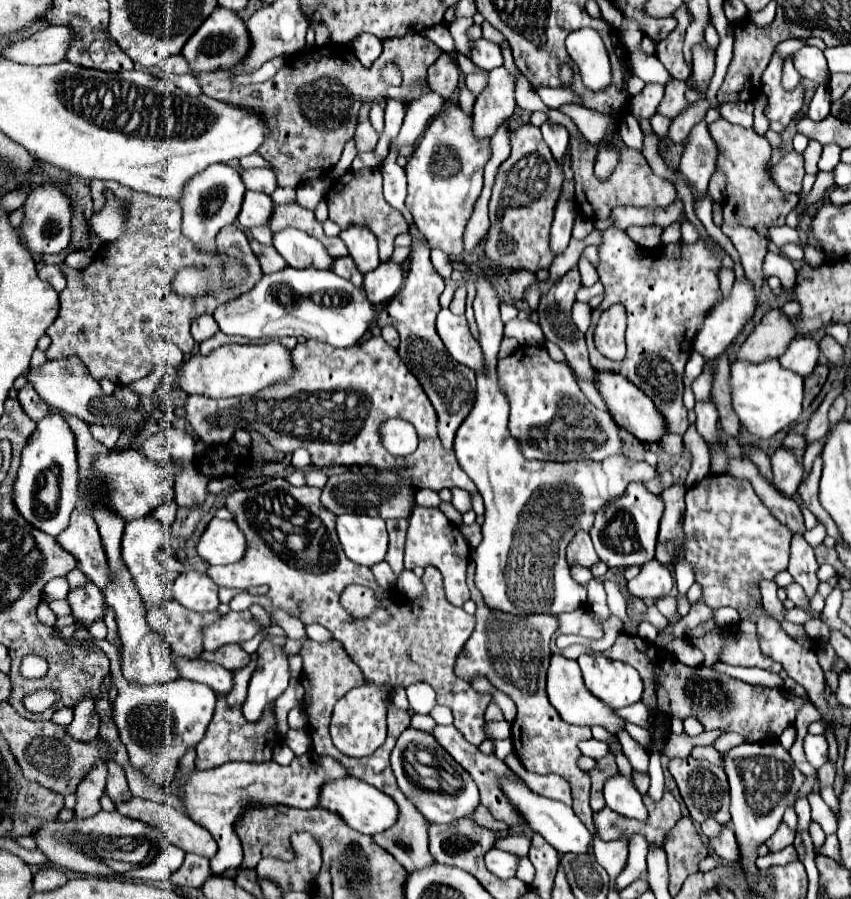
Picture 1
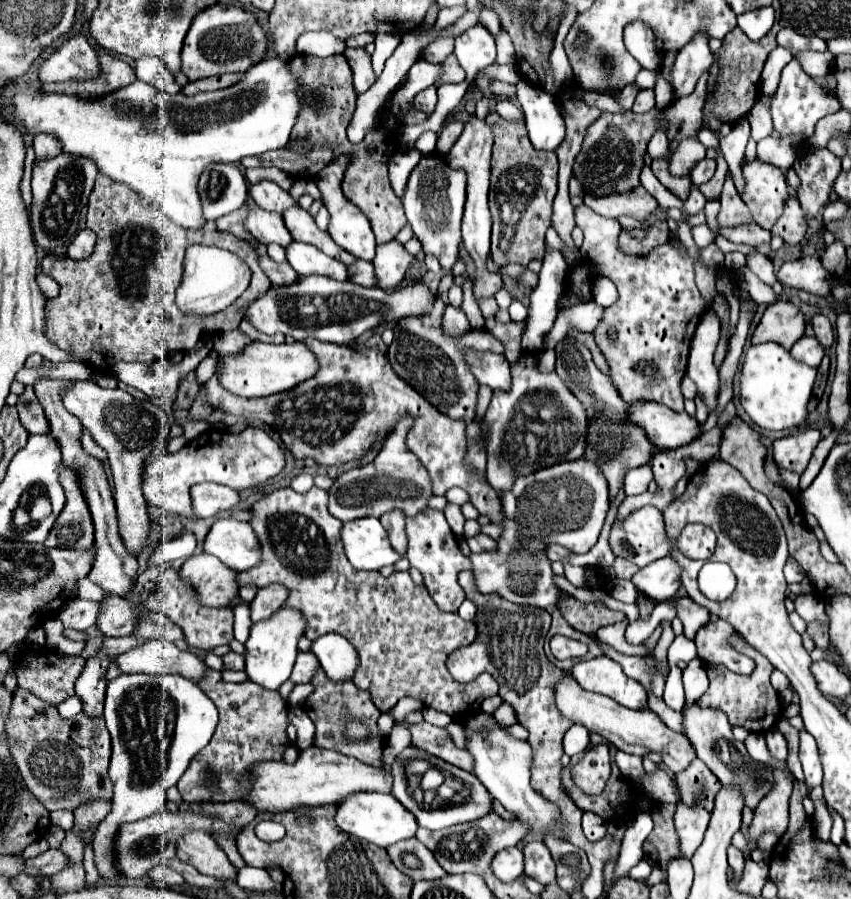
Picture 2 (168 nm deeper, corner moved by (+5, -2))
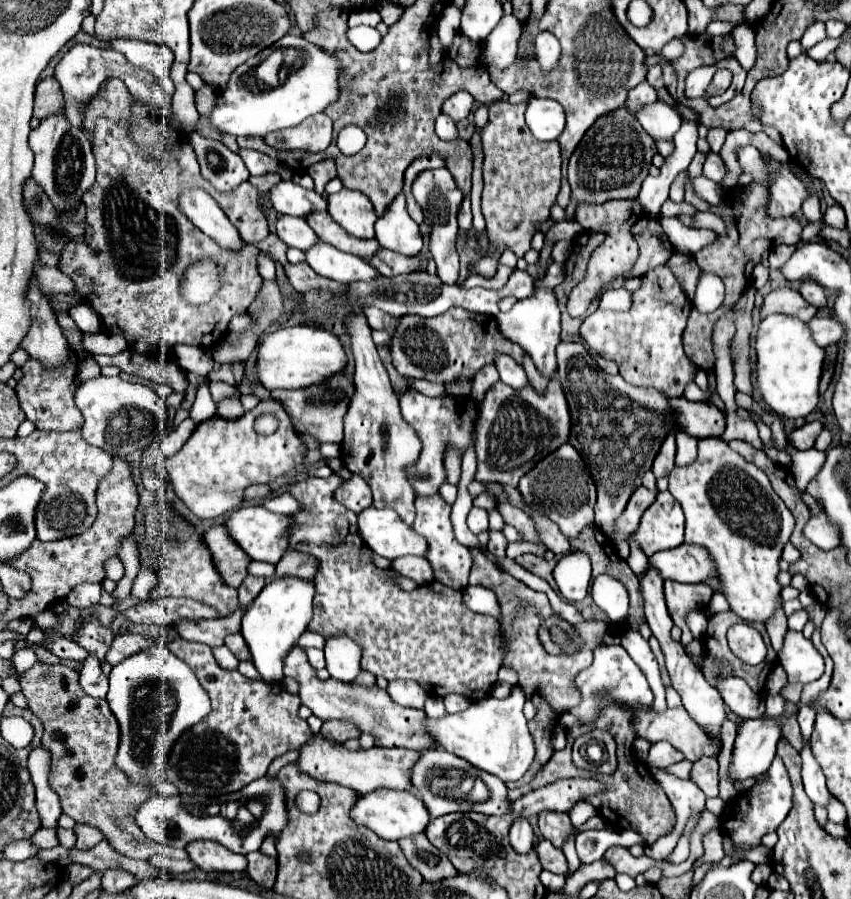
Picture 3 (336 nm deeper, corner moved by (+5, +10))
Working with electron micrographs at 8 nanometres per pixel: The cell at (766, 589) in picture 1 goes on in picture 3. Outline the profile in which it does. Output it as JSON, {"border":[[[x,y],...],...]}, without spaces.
{"border":[[[801,609],[801,611],[797,611],[797,613],[793,613],[793,615],[789,617],[789,629],[793,629],[793,631],[803,631],[805,623],[807,623],[807,613],[805,613],[805,609]]]}

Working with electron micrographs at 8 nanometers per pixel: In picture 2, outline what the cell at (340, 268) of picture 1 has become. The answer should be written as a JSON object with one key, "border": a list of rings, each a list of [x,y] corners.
{"border":[[[357,259],[347,267],[349,271],[349,281],[357,283],[361,287],[373,287],[375,285],[375,275],[373,275],[373,263]]]}

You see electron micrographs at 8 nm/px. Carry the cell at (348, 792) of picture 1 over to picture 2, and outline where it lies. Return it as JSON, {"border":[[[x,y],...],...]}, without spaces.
{"border":[[[353,793],[337,805],[335,823],[341,831],[375,843],[377,847],[389,847],[401,839],[409,839],[417,831],[415,815],[407,813],[405,807],[391,793]]]}

